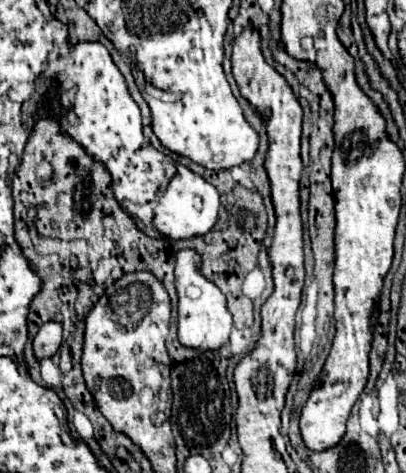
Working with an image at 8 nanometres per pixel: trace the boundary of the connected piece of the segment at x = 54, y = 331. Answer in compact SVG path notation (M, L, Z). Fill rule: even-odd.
M49 321L47 325L43 325L33 341L33 347L35 347L35 355L37 359L45 359L45 357L51 357L55 355L55 351L59 349L61 345L61 335L63 335L63 327L55 321Z

